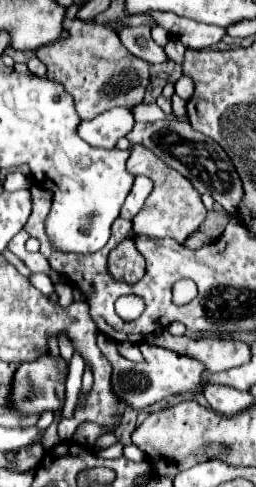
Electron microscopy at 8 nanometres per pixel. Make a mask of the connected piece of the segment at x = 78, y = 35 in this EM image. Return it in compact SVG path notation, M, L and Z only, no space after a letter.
M77 18L64 19L62 26L67 34L41 46L37 50L37 58L47 66L47 78L63 84L65 92L73 96L75 110L81 120L95 118L97 114L117 106L117 102L127 102L127 98L133 98L133 86L149 84L151 64L125 50L113 30L93 20L81 22Z

